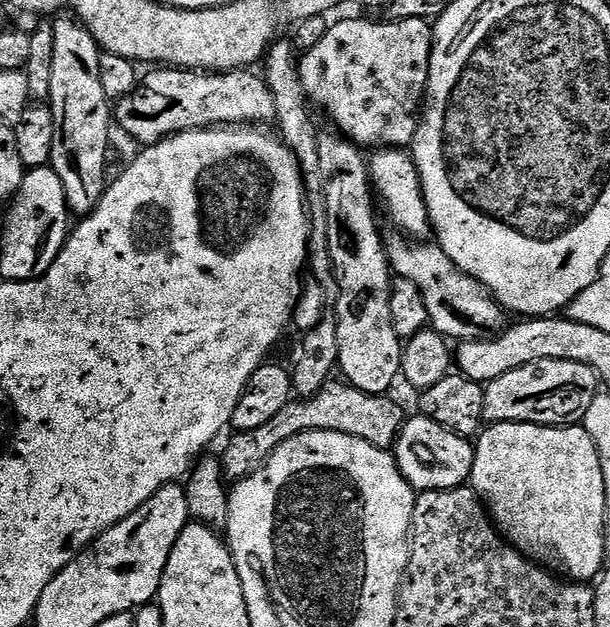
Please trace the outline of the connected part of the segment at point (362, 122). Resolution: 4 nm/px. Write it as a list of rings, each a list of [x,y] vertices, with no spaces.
[[[343,25],[340,29],[335,29],[332,33],[327,33],[307,54],[300,56],[297,61],[300,81],[304,85],[307,93],[307,99],[310,104],[317,110],[327,109],[327,117],[336,125],[334,128],[346,140],[352,141],[353,144],[360,147],[368,147],[367,145],[379,145],[375,147],[390,147],[392,149],[402,150],[404,147],[410,146],[415,139],[415,132],[419,130],[419,122],[421,120],[421,102],[424,100],[427,91],[427,76],[431,70],[431,47],[433,44],[433,33],[430,28],[415,29],[419,27],[391,27],[395,29],[362,29],[359,25]]]

